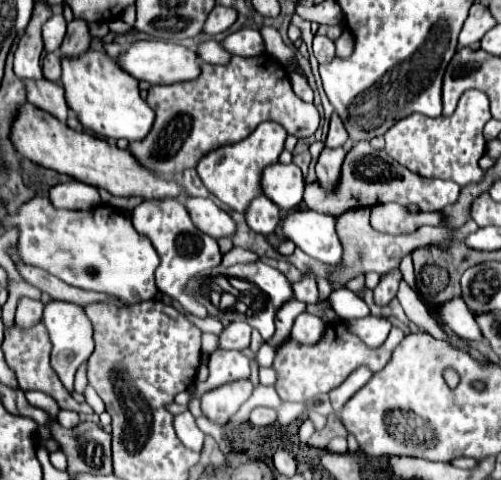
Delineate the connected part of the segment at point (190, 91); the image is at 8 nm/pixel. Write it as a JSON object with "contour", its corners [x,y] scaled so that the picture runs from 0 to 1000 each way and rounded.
{"contour":[[[523,110],[515,119],[495,119],[495,123],[463,119],[455,135],[407,131],[399,160],[387,169],[299,181],[291,215],[311,235],[307,260],[283,294],[259,298],[255,315],[283,348],[307,356],[315,369],[343,369],[351,360],[363,360],[367,352],[391,348],[411,319],[491,290],[523,252],[551,252],[575,273],[575,281],[587,281],[595,290],[623,285],[639,256],[639,240],[627,215],[607,215],[599,202],[587,198],[575,152],[567,156],[567,144],[555,135],[555,127],[547,127],[547,119],[535,119],[535,110]]]}

